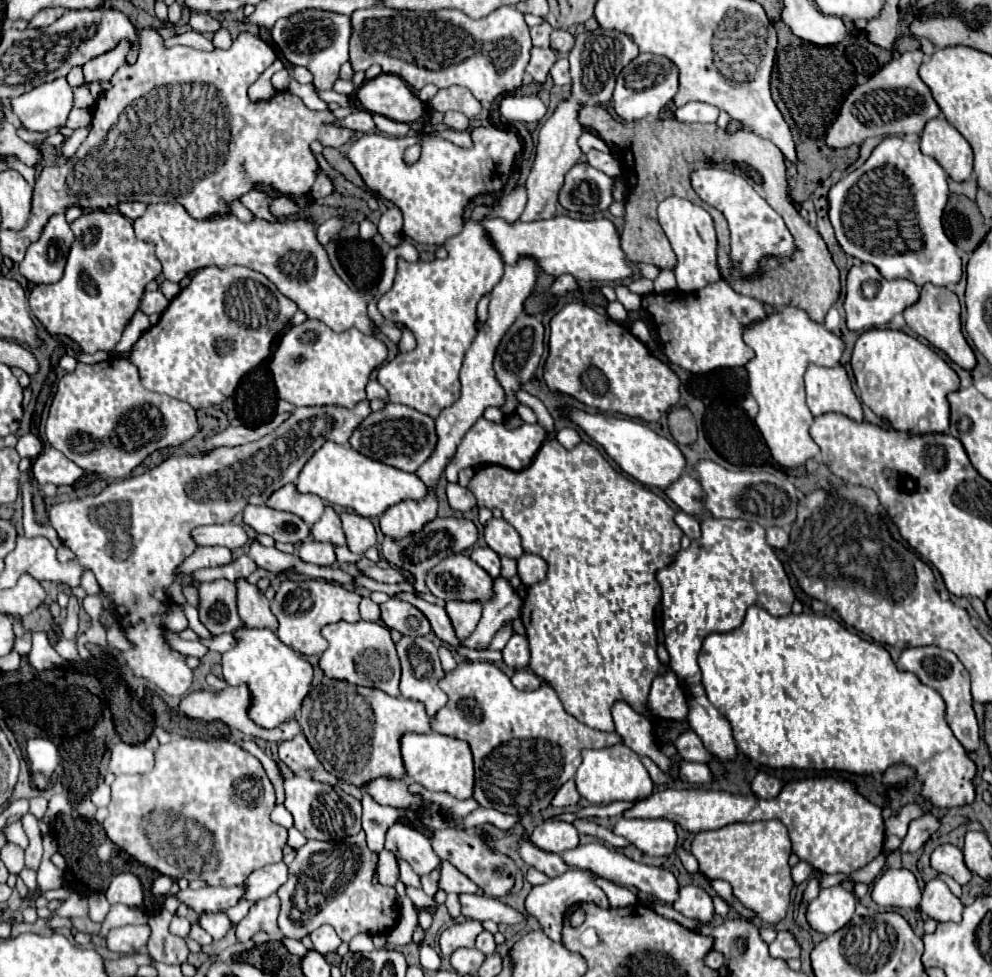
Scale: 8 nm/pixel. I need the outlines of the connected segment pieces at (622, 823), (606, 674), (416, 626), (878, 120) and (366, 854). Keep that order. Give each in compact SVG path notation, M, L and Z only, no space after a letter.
M620 819L614 829L646 855L666 857L676 847L676 825L668 819Z
M548 439L522 471L484 465L470 479L468 489L476 495L478 507L498 507L502 511L502 517L520 533L526 553L540 555L548 561L548 577L528 587L522 607L522 623L530 645L528 667L540 679L548 681L558 691L566 711L588 727L610 731L612 705L616 701L628 701L636 713L654 723L654 737L660 751L674 757L674 737L686 733L690 725L688 721L656 717L648 709L648 693L652 679L668 671L656 657L654 609L662 593L656 571L672 561L684 535L674 523L676 511L660 495L620 475L594 445L580 443L568 451L558 439Z
M390 597L390 601L380 605L380 617L382 623L388 629L396 629L402 635L408 637L420 637L430 633L430 623L428 619L410 603L400 601L396 597Z
M910 51L902 53L898 59L892 59L884 65L866 85L856 85L842 101L842 109L838 109L838 117L834 117L826 143L828 147L850 147L860 145L868 137L876 135L908 135L920 133L924 125L940 115L940 107L932 99L930 89L918 77L918 67L924 61L924 53Z
M364 831L342 841L310 839L306 845L296 849L296 857L288 865L290 877L286 885L278 889L282 903L278 925L282 935L300 941L320 925L332 925L346 943L360 931L368 935L388 933L388 929L392 929L398 921L398 895L394 887L372 885L376 861L378 857L366 847Z

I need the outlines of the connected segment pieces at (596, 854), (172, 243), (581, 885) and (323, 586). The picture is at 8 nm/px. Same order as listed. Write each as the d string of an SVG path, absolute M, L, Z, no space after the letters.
M588 843L588 845L580 845L576 849L570 849L570 851L564 851L562 859L574 867L574 869L588 869L588 871L594 871L618 885L624 885L624 887L636 887L638 891L646 893L646 895L652 895L654 899L662 901L662 903L668 903L668 905L674 905L674 901L678 901L678 881L676 877L668 871L668 869L662 869L662 867L650 867L650 865L644 865L644 863L636 863L632 859L628 859L626 855L614 851L614 849L608 849L606 845L602 843Z
M156 203L148 205L146 213L134 221L134 233L154 249L154 255L162 263L162 273L170 281L182 281L186 275L210 265L218 269L244 265L266 275L310 319L318 319L334 331L348 327L356 327L366 335L380 331L368 315L368 303L377 286L367 291L350 289L334 273L324 247L316 239L314 223L308 219L280 219L278 223L254 219L252 223L242 223L228 213L224 217L196 221L178 203Z
M572 869L566 871L566 873L560 875L560 877L550 879L550 881L544 883L544 885L532 887L532 891L528 893L524 905L526 905L528 915L532 915L532 917L536 917L536 919L540 921L542 931L544 931L552 941L560 943L560 941L562 941L562 917L564 917L566 909L568 909L570 905L578 903L578 901L590 901L590 903L602 905L602 909L608 909L608 907L610 907L606 893L604 893L598 885L592 883L590 873L586 873L586 871L572 871Z
M286 579L280 583L280 589L276 591L276 597L272 601L272 613L276 615L280 627L276 635L282 643L292 647L294 651L302 655L322 655L326 649L326 641L320 635L320 629L328 623L348 621L356 623L360 619L358 603L360 595L354 591L344 589L340 583L328 583L320 579L308 579L308 581L292 581Z

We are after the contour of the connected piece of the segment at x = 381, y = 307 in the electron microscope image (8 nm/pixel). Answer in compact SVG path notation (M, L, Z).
M516 187L510 195L502 197L494 207L476 207L472 217L464 223L462 233L446 241L448 259L444 261L418 261L408 263L398 257L398 271L394 285L378 301L378 311L384 319L402 323L416 335L416 349L398 353L394 361L378 369L378 381L386 387L392 403L410 405L430 417L458 401L460 397L460 367L466 351L478 333L476 303L482 295L490 293L502 279L504 263L498 251L486 237L484 227L478 223L484 217L502 217L516 221L526 207L526 189Z

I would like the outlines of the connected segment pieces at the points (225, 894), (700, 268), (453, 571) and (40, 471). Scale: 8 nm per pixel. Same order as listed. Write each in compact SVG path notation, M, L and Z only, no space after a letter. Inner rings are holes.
M202 887L202 889L180 889L176 899L186 903L196 913L218 913L226 911L240 901L244 887Z
M668 197L658 205L658 221L678 257L676 265L676 283L678 289L684 293L694 293L710 283L716 283L722 275L718 269L718 259L716 259L716 229L710 213L702 209L700 205L690 203L688 199L680 197Z
M450 555L442 559L428 575L430 593L444 601L490 601L494 597L494 579L468 555Z
M46 447L32 463L32 475L40 485L72 485L82 477L82 469L60 451Z

